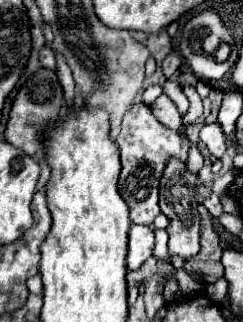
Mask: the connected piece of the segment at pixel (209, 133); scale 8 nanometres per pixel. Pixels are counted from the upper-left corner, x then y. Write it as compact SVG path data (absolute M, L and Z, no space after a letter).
M211 123L211 125L205 125L199 133L199 139L205 143L205 147L209 149L209 153L213 157L221 157L227 149L227 137L221 129L221 123Z

